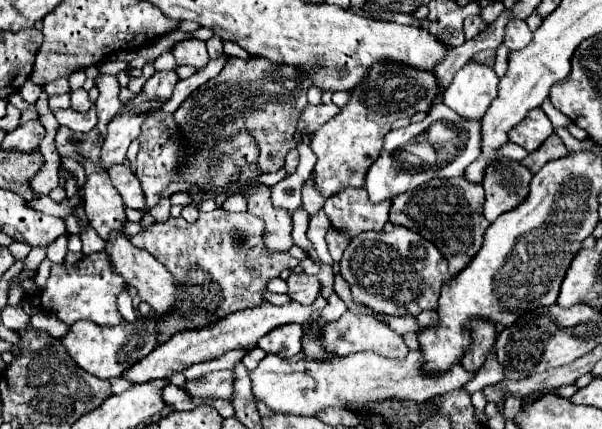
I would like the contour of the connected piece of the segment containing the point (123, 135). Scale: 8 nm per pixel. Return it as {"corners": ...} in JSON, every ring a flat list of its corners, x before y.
{"corners":[[124,111,120,115,116,115,110,123,108,123,108,139,102,145,102,167,110,169,116,163,124,163,126,159,126,151,132,139,136,139,140,135,140,125,148,115,144,113,132,113,132,111]]}

